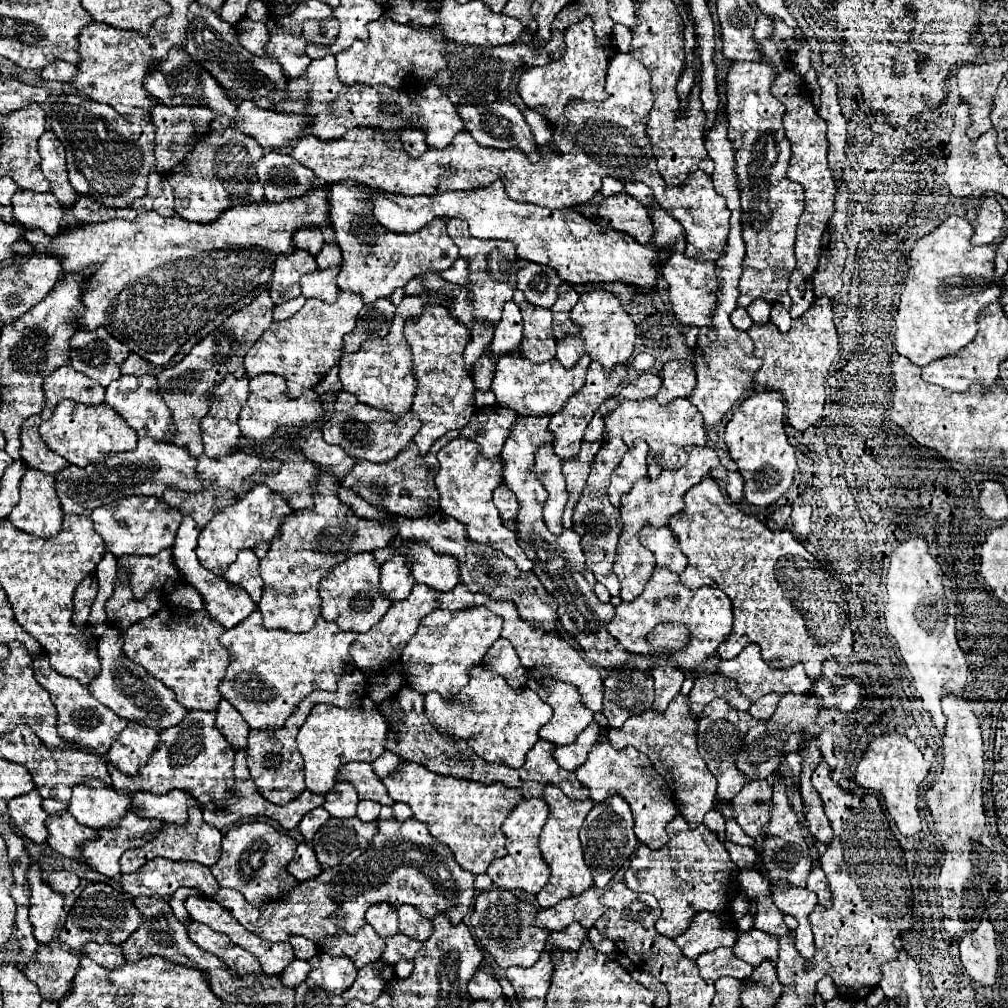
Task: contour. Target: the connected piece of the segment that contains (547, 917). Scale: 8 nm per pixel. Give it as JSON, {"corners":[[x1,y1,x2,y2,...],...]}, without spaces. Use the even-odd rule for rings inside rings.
{"corners":[[595,887,587,889,577,897,569,897,555,907,541,909,537,913,535,925,549,931,561,931,573,921,579,921,583,927,593,927,593,923,605,913,605,907,599,903,599,893]]}

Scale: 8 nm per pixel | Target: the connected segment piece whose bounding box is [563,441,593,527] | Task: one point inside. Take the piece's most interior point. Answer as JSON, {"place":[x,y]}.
{"place":[575,470]}

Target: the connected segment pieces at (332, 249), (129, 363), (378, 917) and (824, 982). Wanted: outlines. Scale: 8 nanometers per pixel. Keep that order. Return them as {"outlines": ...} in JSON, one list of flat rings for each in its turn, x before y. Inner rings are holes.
{"outlines":[[[323,245,321,253,315,257,317,259,317,265,319,269,329,269,333,265,341,267,341,249,337,245]],[[131,353,125,359,125,363,121,365,121,373,123,375,145,375,145,373,149,373,149,363,143,357]],[[377,903,377,905,369,907,365,913,365,919,385,939,399,933,397,913,395,913,395,909,389,909,387,903]],[[829,976,824,977,818,982,817,992,825,999,825,1001,832,1000,838,996,837,988]]]}

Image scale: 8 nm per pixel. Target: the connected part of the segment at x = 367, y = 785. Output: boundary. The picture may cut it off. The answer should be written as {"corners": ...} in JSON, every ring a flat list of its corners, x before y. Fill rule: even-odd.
{"corners":[[349,763,339,771,337,779,353,783,359,793,359,799,371,799,381,805,393,805,393,799,387,795,385,785,373,773,369,763]]}

